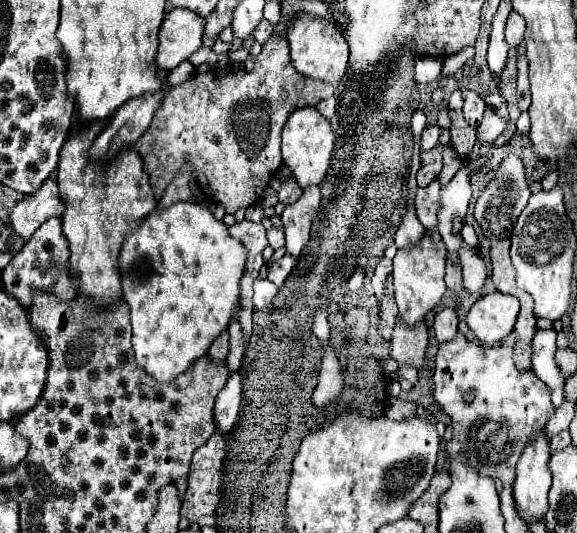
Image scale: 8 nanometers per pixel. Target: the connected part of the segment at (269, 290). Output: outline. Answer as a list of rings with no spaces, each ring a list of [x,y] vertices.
[[[268,279],[254,281],[254,307],[256,309],[268,307],[276,295],[278,295],[278,287],[274,287],[274,283],[270,283]]]

